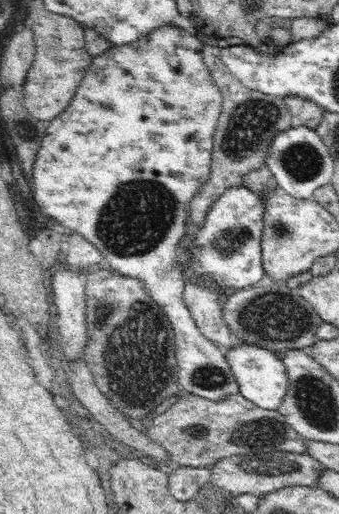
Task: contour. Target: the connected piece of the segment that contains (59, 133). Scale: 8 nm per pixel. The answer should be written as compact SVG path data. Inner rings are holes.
M165 25L161 29L155 29L141 41L135 41L131 45L111 46L99 57L93 58L86 70L85 77L82 78L81 85L77 87L73 101L59 117L50 121L51 125L43 137L43 143L37 153L37 161L35 161L35 199L45 215L54 217L58 225L63 223L64 231L72 231L92 243L109 261L109 265L114 271L125 277L136 277L142 283L148 296L161 306L175 333L174 347L178 362L177 381L182 392L191 393L206 400L221 400L227 396L240 395L237 378L228 364L229 357L223 357L219 347L203 337L201 329L195 324L189 308L185 305L185 300L182 299L187 285L185 246L183 246L186 234L189 233L189 230L185 228L189 225L189 214L187 213L189 213L189 205L191 205L193 197L197 197L197 193L201 193L203 183L209 181L210 162L213 161L213 133L216 131L219 115L221 115L221 90L217 89L216 82L213 82L209 75L209 69L205 67L201 49L203 49L203 43L196 36L176 26Z

